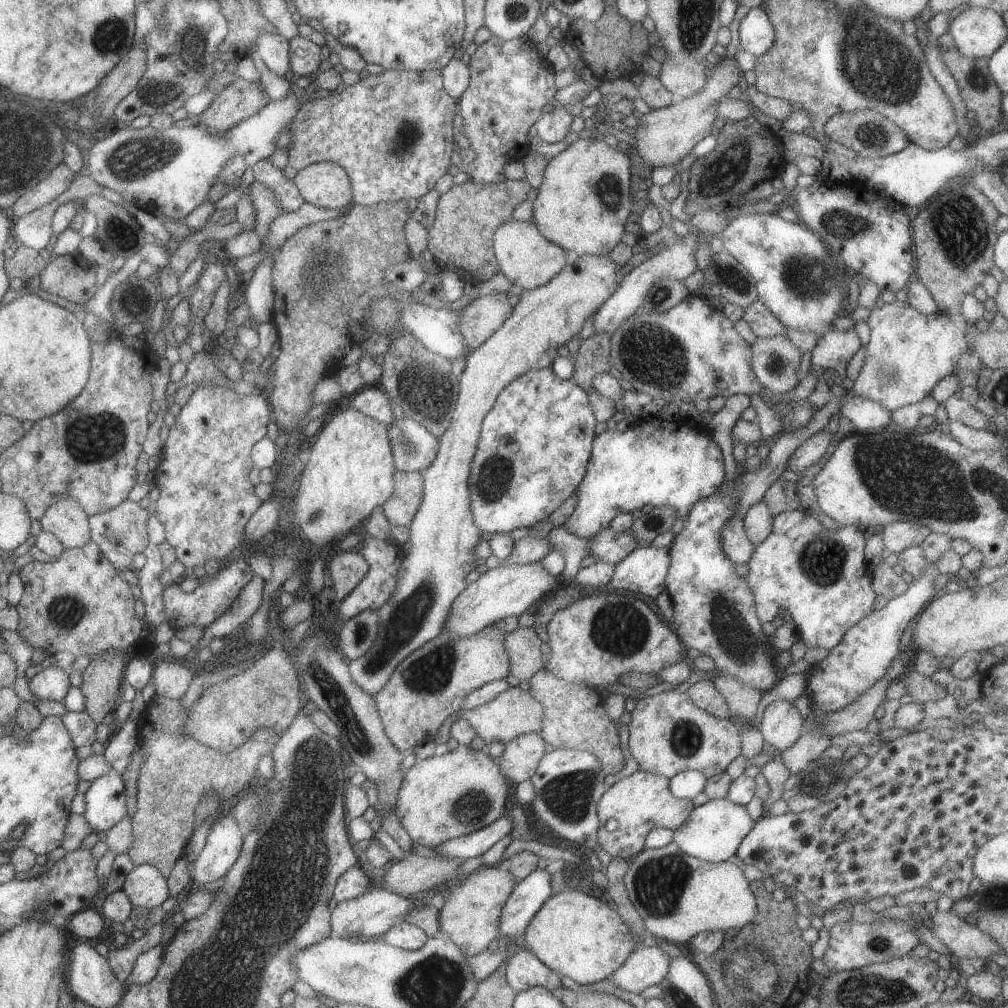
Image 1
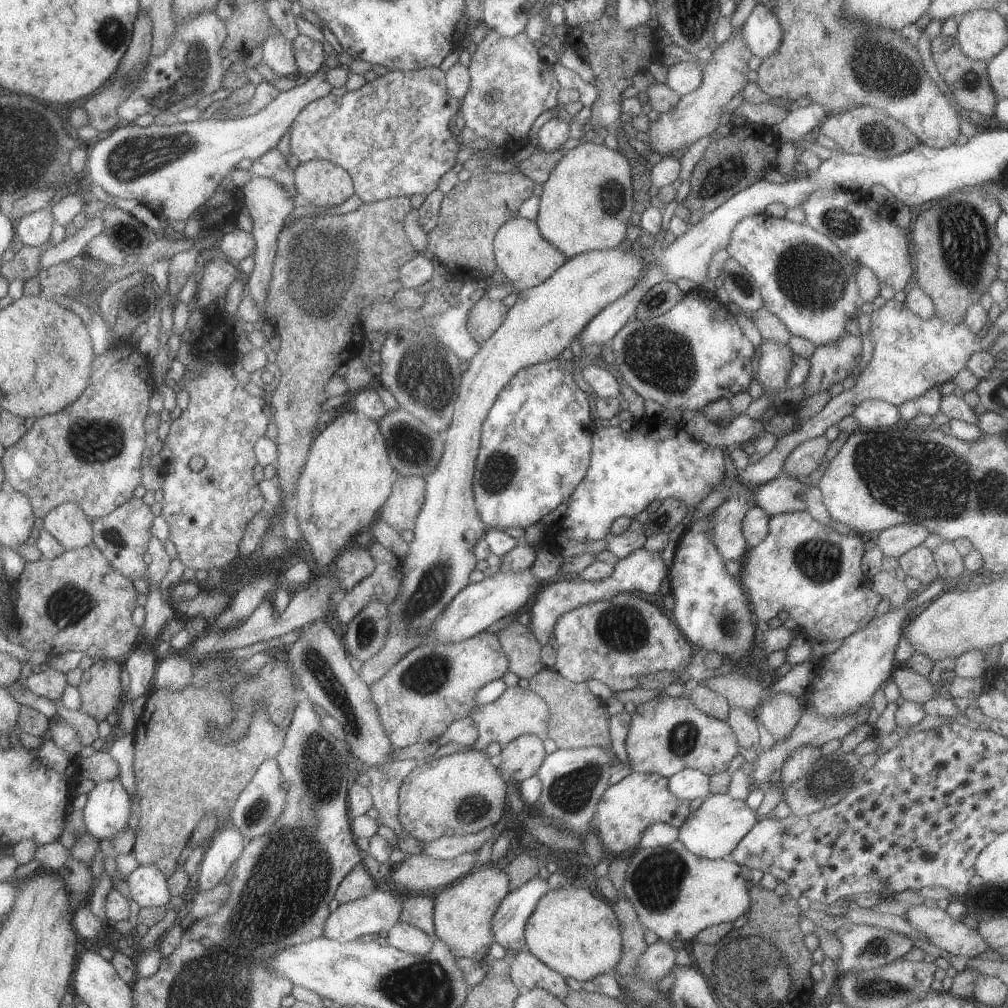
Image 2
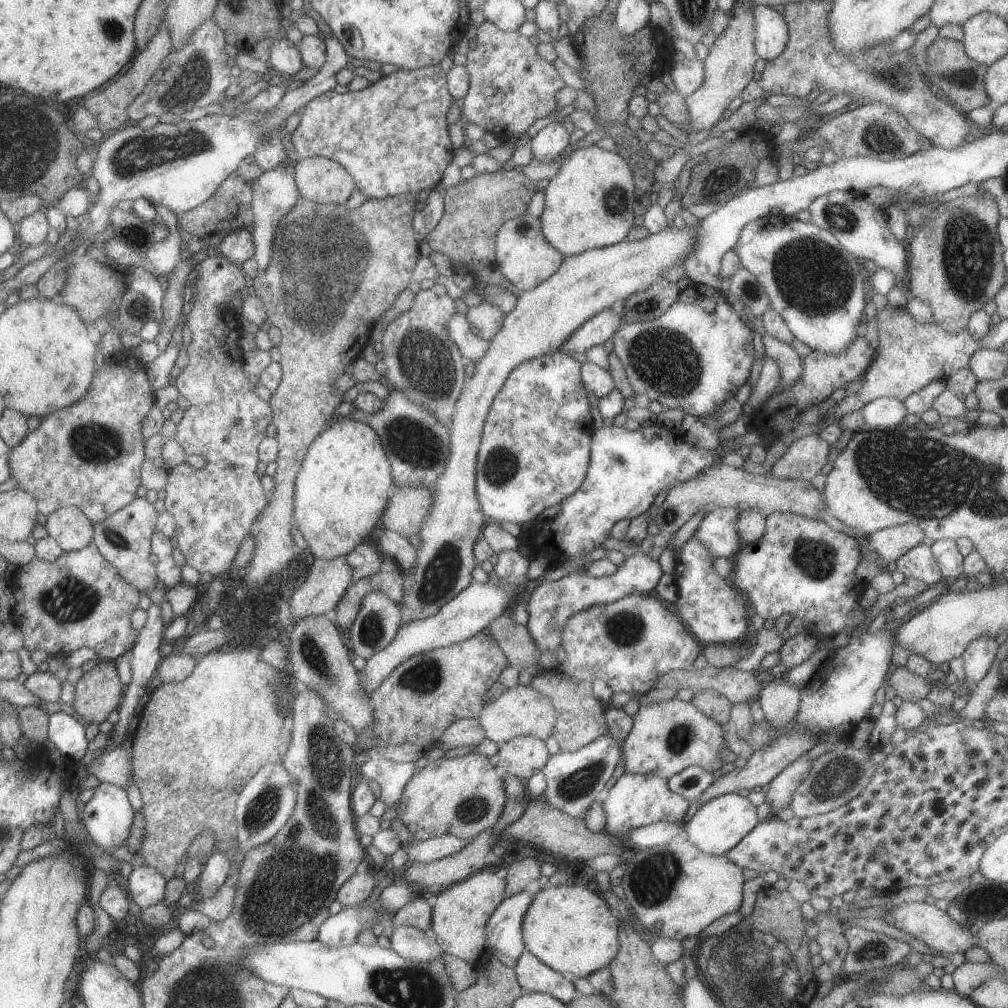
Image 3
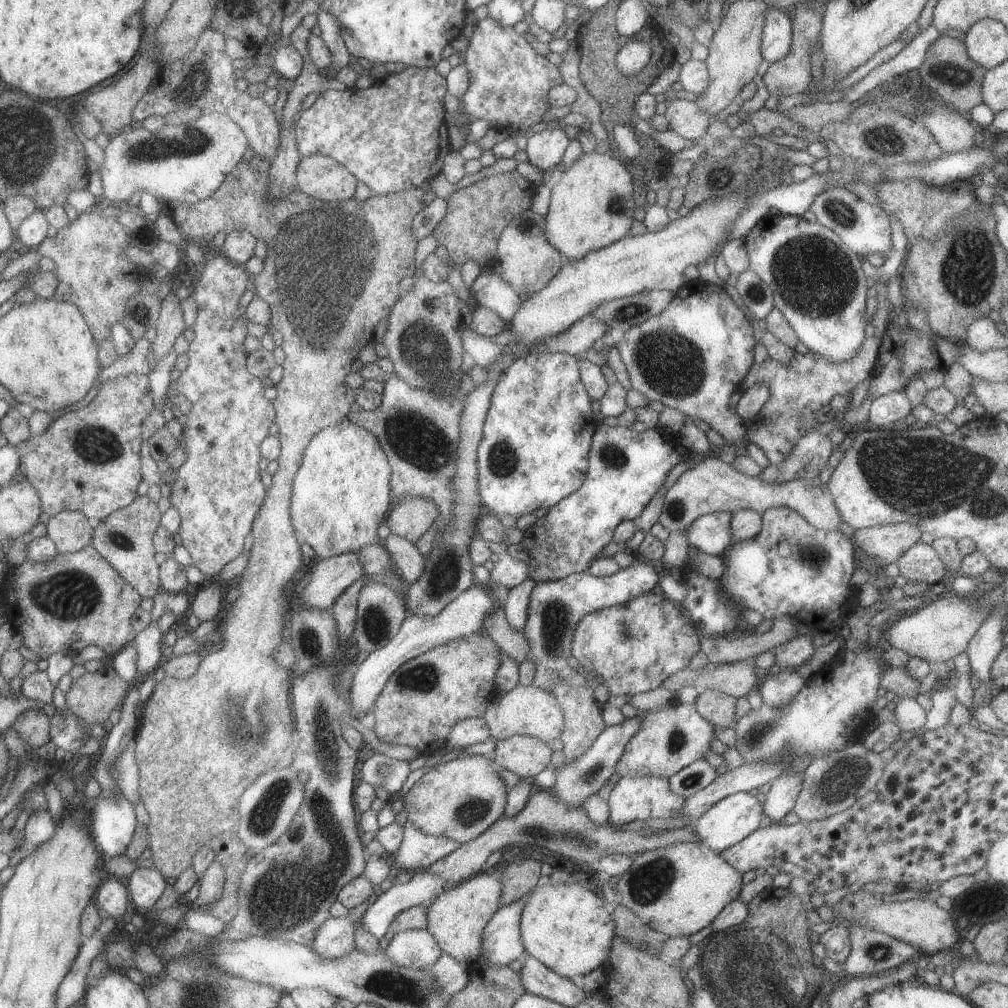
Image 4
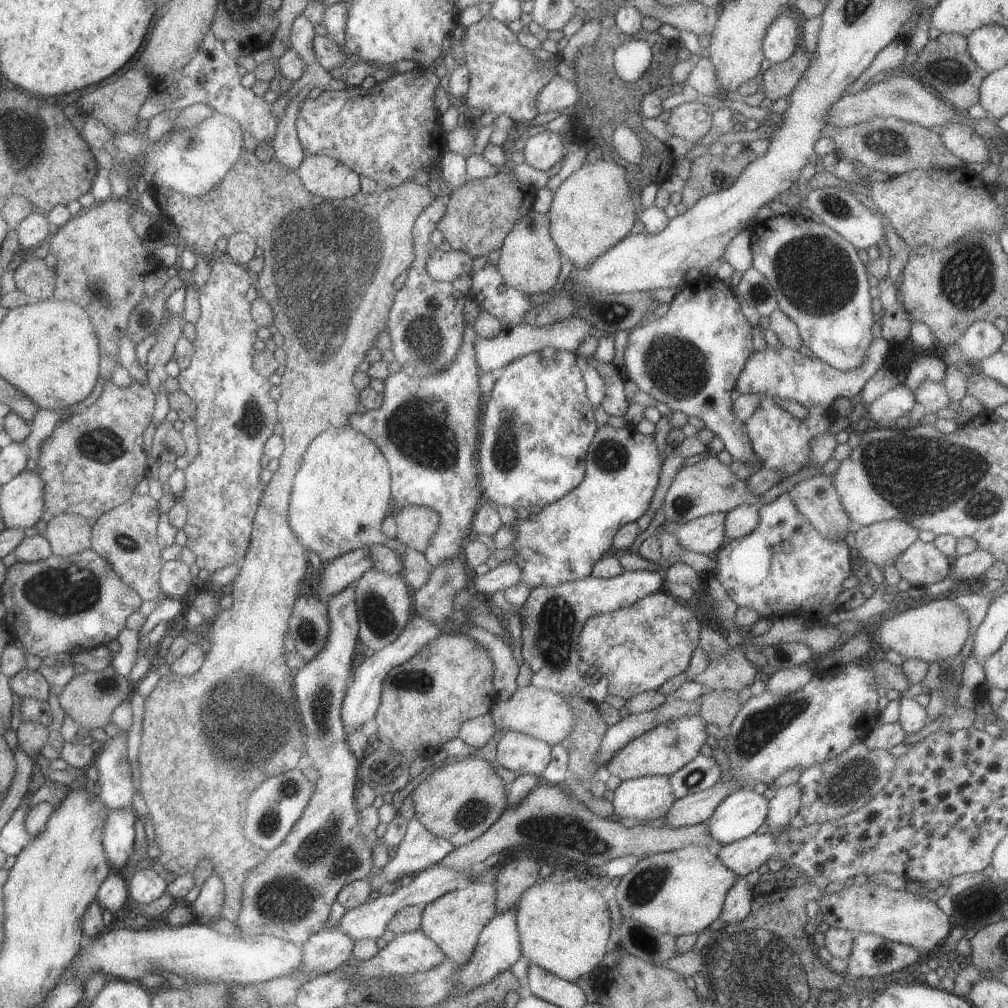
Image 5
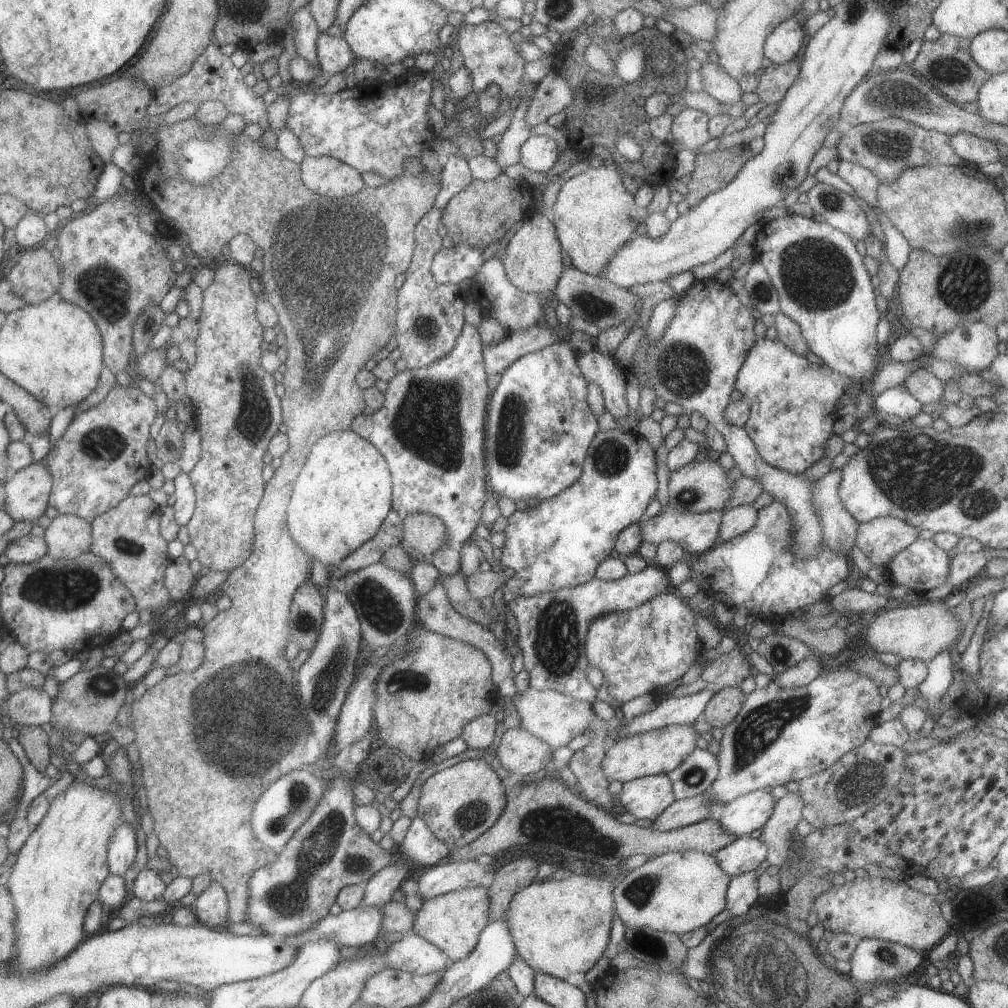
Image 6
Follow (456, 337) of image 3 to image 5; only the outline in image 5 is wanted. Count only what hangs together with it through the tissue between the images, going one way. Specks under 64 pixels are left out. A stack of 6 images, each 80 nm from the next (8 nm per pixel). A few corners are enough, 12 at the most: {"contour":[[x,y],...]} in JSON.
{"contour":[[576,317],[475,336],[481,372],[497,374],[543,348],[575,353],[593,326]]}

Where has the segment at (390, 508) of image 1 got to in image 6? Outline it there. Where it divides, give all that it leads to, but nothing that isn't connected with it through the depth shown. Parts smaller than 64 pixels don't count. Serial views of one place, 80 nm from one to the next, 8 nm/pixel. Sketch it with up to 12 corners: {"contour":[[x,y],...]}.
{"contour":[[411,512],[401,518],[401,540],[429,556],[445,542],[437,517]]}

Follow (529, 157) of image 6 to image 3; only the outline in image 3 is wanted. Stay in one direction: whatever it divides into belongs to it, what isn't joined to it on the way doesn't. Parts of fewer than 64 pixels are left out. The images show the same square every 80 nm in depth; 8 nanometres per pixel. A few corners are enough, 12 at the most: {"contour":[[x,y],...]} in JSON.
{"contour":[[560,119],[529,140],[535,160],[553,160],[572,142]]}

